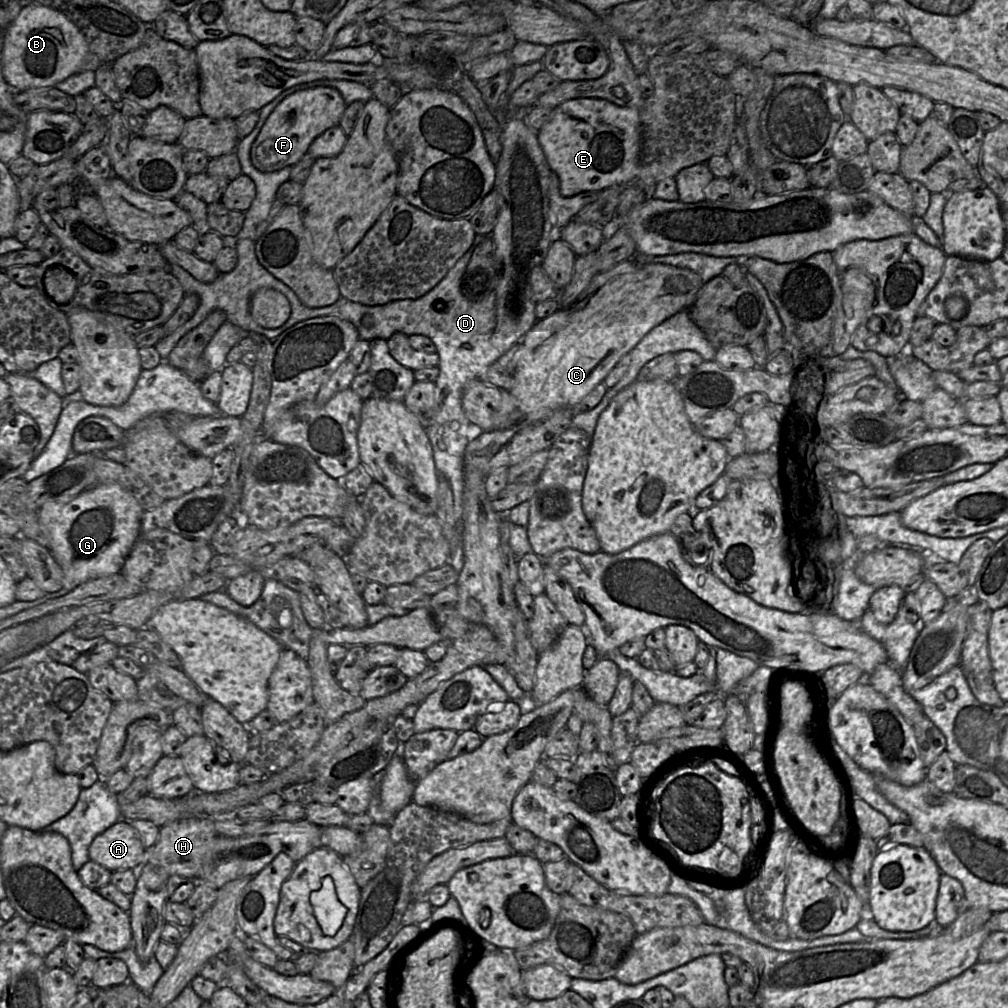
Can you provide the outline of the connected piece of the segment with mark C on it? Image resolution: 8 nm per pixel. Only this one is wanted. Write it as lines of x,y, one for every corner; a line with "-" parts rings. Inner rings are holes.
633,258
596,274
573,305
537,320
516,343
518,349
513,357
514,385
509,394
522,412
522,422
541,421
559,407
577,407
649,331
676,313
690,308
703,284
701,277
690,269
660,263
638,264

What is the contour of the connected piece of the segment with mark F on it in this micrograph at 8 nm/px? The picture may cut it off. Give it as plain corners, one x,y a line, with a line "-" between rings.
317,86
299,90
286,97
271,112
250,149
253,166
264,173
293,167
307,153
310,144
327,129
339,126
347,107
340,92

